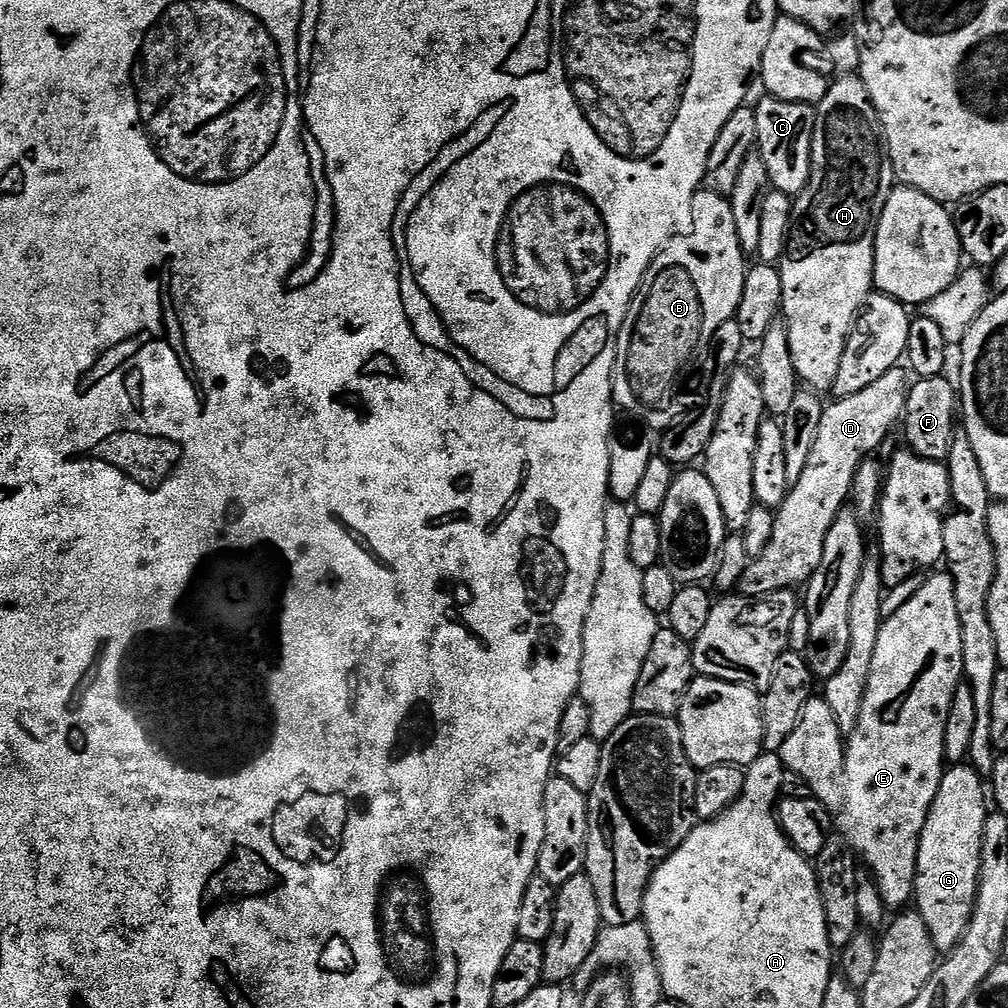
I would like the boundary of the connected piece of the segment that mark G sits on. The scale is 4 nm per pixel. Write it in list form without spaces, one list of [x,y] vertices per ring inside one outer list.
[[[968,762],[953,763],[940,779],[938,794],[930,806],[926,826],[922,826],[916,859],[914,908],[926,922],[933,946],[944,954],[951,952],[953,945],[960,940],[976,900],[976,886],[980,881],[982,830],[988,813],[987,806],[984,806],[984,796],[986,800],[986,784],[976,769]]]

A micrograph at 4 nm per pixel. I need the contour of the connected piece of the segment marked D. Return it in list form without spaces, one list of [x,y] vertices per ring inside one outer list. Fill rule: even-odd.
[[[897,366],[886,370],[878,382],[870,382],[866,390],[858,390],[858,394],[839,397],[836,401],[829,403],[823,412],[821,425],[818,426],[818,435],[810,450],[809,461],[806,462],[806,470],[802,470],[802,478],[791,485],[788,496],[778,508],[774,524],[774,534],[770,534],[766,550],[762,550],[759,556],[749,559],[746,572],[742,574],[738,585],[741,596],[765,596],[771,592],[777,592],[783,588],[796,590],[807,585],[808,579],[818,570],[818,562],[822,562],[822,546],[826,542],[828,527],[832,520],[842,510],[840,504],[849,499],[854,474],[858,470],[861,460],[871,455],[882,442],[888,432],[901,421],[904,408],[908,401],[908,389],[910,387],[909,373],[903,367]]]

